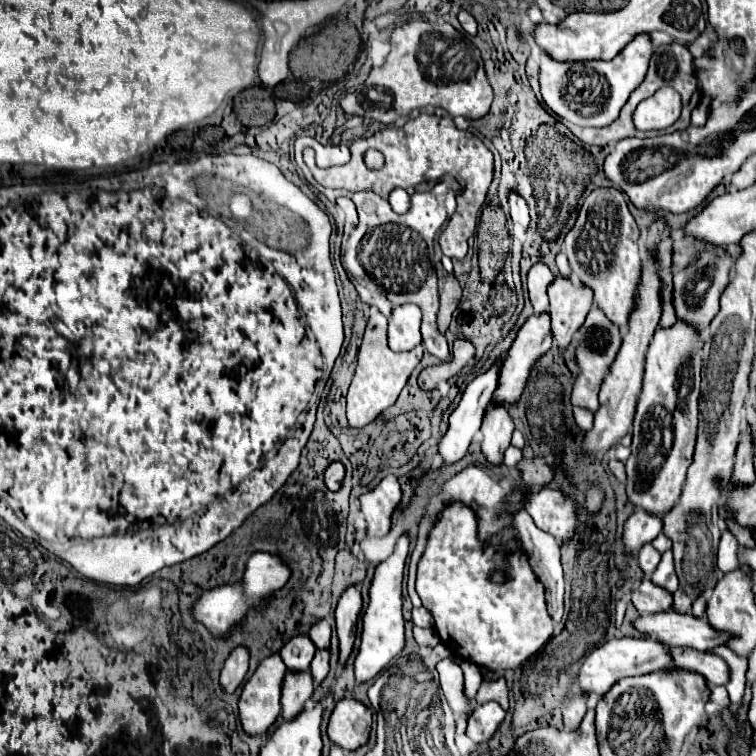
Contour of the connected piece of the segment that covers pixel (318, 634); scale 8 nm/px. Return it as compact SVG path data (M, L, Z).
M327 619L317 621L317 623L311 627L309 637L313 639L315 647L329 647L329 641L331 641L331 625L327 623Z

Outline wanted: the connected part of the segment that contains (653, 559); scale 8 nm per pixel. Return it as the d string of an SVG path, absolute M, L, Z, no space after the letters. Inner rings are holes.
M645 545L641 549L641 553L639 553L639 567L641 567L641 571L649 577L659 567L659 563L661 563L661 555L655 551L655 547L653 545Z

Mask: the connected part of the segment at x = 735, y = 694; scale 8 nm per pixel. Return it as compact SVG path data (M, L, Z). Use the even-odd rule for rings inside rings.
M715 647L709 653L719 655L727 667L729 667L729 681L727 681L727 691L729 691L729 699L733 705L739 705L741 697L743 697L743 689L745 689L745 659L737 657L735 653L731 653L731 649L727 651L727 647Z

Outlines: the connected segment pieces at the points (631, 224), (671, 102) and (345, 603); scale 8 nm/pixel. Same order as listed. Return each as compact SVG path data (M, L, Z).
M597 187L585 199L573 229L565 235L565 253L573 277L589 285L595 293L595 305L623 327L635 307L635 291L641 275L639 227L629 211L629 199L615 187Z
M663 87L651 95L651 99L645 99L637 105L633 123L641 131L665 129L679 119L679 111L681 111L679 93L671 87Z
M349 587L335 609L335 619L337 619L337 637L339 637L339 667L341 671L345 669L345 663L353 651L355 643L355 625L357 625L357 615L361 611L361 593L355 587Z

